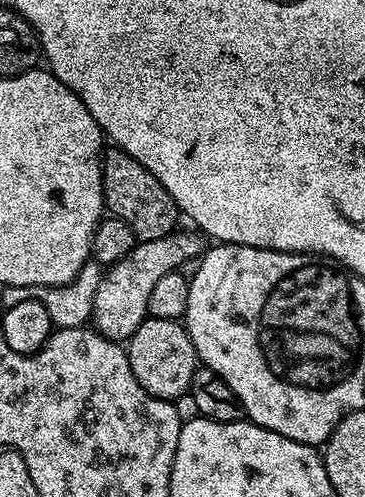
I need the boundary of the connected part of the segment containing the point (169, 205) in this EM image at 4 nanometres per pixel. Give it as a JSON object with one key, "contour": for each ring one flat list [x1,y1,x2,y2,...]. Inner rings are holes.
{"contour":[[117,149,107,150,102,161,102,202,113,218,124,221,124,225,132,229,138,241,156,241,179,226,180,212,168,189,164,189,164,185,140,165,140,161]]}

